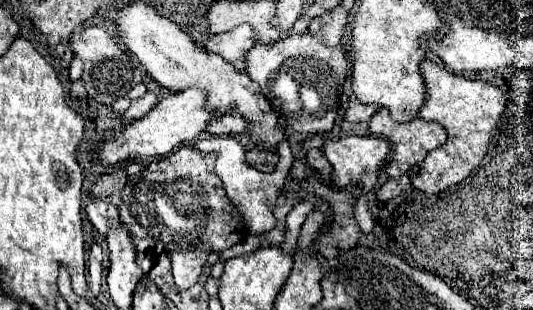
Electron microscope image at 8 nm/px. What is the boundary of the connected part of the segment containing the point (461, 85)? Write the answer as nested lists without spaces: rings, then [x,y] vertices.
[[[425,59],[421,63],[421,75],[425,81],[425,103],[419,111],[419,117],[437,121],[447,129],[447,147],[429,151],[427,159],[421,165],[421,171],[411,179],[411,183],[423,193],[439,193],[455,183],[461,183],[483,161],[493,131],[505,111],[507,99],[499,87],[485,81],[459,77],[431,59]]]

